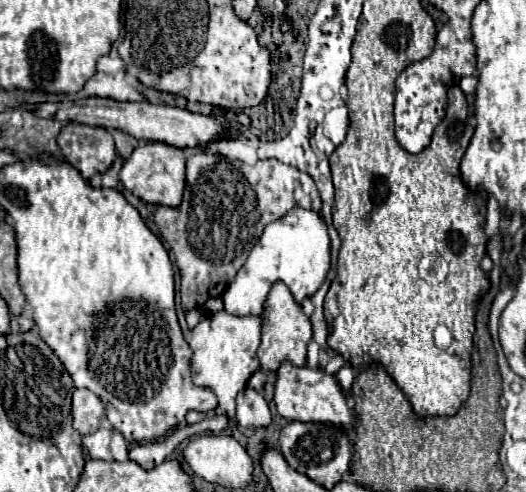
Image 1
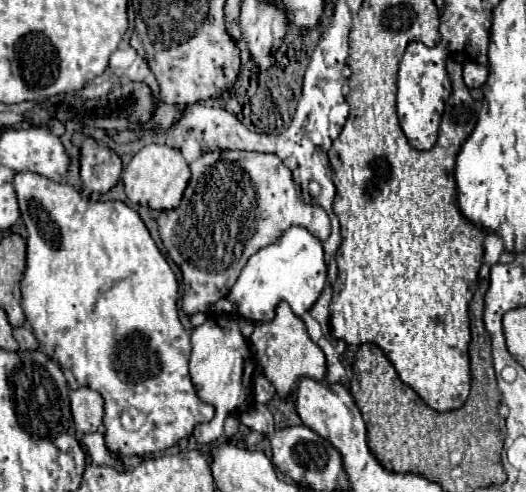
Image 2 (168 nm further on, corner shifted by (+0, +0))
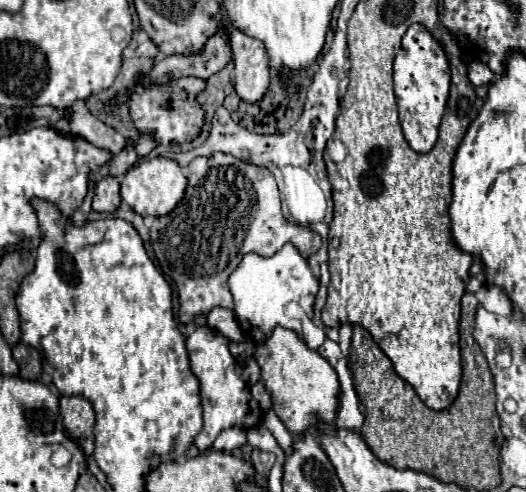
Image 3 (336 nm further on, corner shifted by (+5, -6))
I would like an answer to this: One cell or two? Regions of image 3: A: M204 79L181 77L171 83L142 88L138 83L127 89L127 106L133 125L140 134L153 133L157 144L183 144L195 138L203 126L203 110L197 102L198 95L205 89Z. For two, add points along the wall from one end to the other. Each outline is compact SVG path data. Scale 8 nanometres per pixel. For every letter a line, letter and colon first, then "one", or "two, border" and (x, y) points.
A: one

